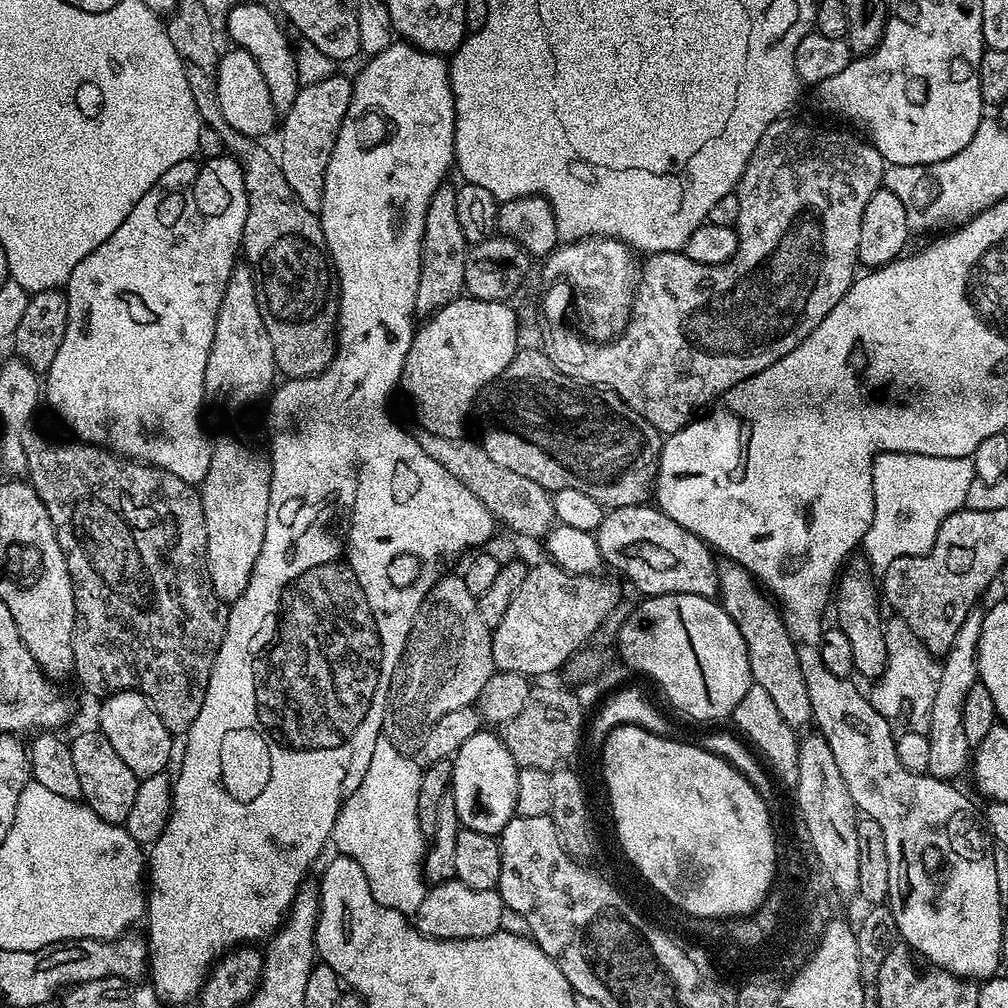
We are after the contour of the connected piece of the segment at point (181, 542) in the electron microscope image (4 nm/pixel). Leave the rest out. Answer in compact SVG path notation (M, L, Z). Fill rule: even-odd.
M36 426L25 428L19 437L28 463L26 479L34 486L38 498L42 498L46 514L50 514L50 522L54 522L58 546L62 546L68 558L68 569L76 599L76 629L72 639L74 680L97 698L112 696L115 692L141 692L152 703L152 709L158 714L158 718L162 718L169 732L187 734L190 726L194 726L194 718L198 718L198 710L202 710L206 686L210 682L210 670L228 629L229 610L229 605L221 602L214 594L214 586L208 577L206 518L200 505L199 491L193 485L182 482L178 474L170 474L170 470L155 468L153 464L142 464L139 460L129 460L127 456L119 455L98 444L86 444L75 438L67 439L59 440L56 436L47 436L46 433L39 432Z

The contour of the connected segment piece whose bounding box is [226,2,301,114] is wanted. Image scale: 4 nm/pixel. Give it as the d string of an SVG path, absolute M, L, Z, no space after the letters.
M252 2L234 6L234 10L230 10L228 15L226 27L228 27L228 36L232 39L231 43L235 47L246 50L250 58L258 62L258 70L262 70L262 78L266 78L266 86L270 86L270 98L274 102L276 111L283 114L290 110L294 98L298 98L301 85L295 62L294 44L288 41L288 36L284 33L285 25L278 19L277 13L271 7L269 8L264 4L252 4Z

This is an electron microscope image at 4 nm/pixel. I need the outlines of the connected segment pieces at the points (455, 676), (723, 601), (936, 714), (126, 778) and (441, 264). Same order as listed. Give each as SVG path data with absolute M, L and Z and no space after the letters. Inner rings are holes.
M444 575L424 599L424 605L420 607L420 613L416 615L416 621L408 635L404 657L396 668L388 691L383 735L394 742L398 750L409 754L415 753L415 748L417 751L423 745L425 736L432 731L438 718L446 718L446 714L462 710L462 706L467 704L475 705L482 694L482 688L497 671L492 657L492 629L486 626L486 622L482 622L482 614L478 614L477 597L466 590L463 575L452 575Z
M724 560L717 567L716 573L718 603L726 610L726 614L730 614L734 626L738 626L738 634L742 634L742 642L746 642L753 684L762 686L762 690L770 694L786 726L804 730L807 724L813 723L810 693L806 690L806 678L802 678L802 666L798 662L796 643L786 630L779 607L765 595L756 577L746 571L741 564L735 564L733 560Z
M977 606L966 614L966 622L962 622L958 635L950 650L944 653L938 678L938 694L934 694L934 706L930 710L930 726L927 730L930 742L930 766L927 775L955 781L960 771L970 764L970 745L966 742L966 733L962 727L962 706L966 703L966 694L970 694L970 686L978 683L976 667L978 666L978 638L982 638L982 622L985 609Z
M99 730L80 732L76 737L71 737L70 747L74 758L74 771L78 774L78 783L82 786L82 800L89 808L111 824L124 824L130 810L133 809L137 797L140 780L122 762L122 757L114 751L114 745L106 734Z
M441 184L434 198L430 200L430 210L426 212L426 230L422 240L416 295L416 314L420 318L431 318L442 306L461 299L465 291L463 279L470 243L463 236L462 224L458 222L456 188L450 184Z

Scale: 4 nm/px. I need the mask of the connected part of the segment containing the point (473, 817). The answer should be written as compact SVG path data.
M492 730L475 732L456 751L452 761L452 783L450 795L454 798L456 813L461 825L470 831L499 837L500 831L516 815L518 774L510 750L506 750L503 739Z

